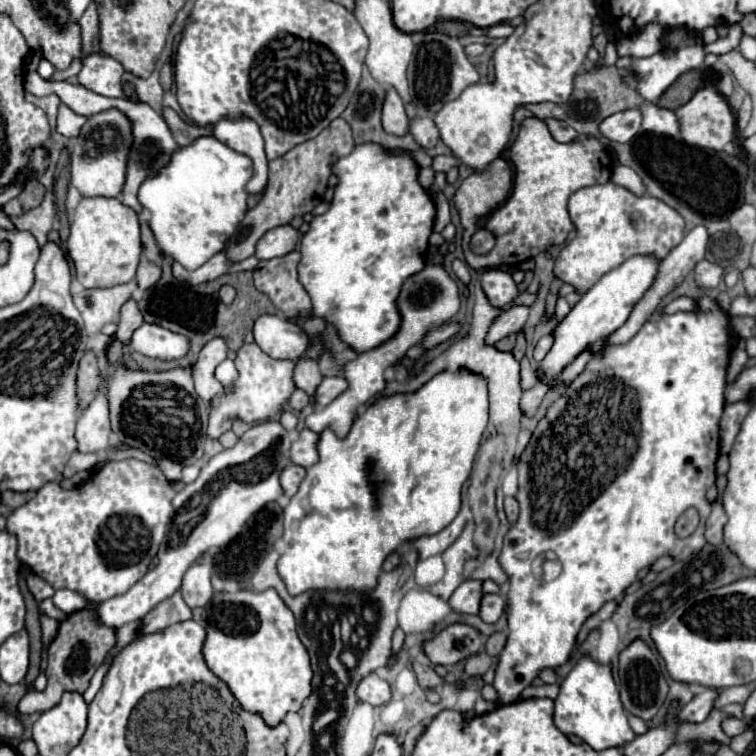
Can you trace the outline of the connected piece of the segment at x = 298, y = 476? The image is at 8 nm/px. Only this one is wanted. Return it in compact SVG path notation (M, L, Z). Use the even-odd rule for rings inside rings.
M291 464L291 466L287 466L283 470L283 474L281 474L281 486L283 486L283 490L285 490L285 494L289 498L297 492L297 488L299 488L301 480L305 478L305 474L307 474L305 468L303 466L295 466L295 464Z

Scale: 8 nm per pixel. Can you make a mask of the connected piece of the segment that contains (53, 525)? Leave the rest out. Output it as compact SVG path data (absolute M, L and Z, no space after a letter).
M141 460L107 462L79 488L65 490L57 482L47 482L35 494L35 498L31 498L7 518L7 530L19 540L19 560L55 590L69 588L79 592L89 602L103 602L125 594L147 574L173 514L173 496L175 490L171 488L169 480L165 476L153 474L153 464Z

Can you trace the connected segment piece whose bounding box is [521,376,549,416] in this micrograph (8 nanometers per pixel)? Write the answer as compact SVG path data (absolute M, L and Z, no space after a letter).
M539 376L537 384L535 384L533 388L529 388L529 390L523 392L523 398L521 398L521 410L523 410L527 416L533 416L533 414L535 414L537 406L541 404L543 396L545 396L547 390L549 390L549 386L547 386L547 382L543 382L543 378L547 378L547 376Z

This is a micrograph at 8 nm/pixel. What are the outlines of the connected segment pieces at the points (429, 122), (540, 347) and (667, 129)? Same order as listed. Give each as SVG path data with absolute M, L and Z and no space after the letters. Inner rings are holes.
M415 116L409 130L421 148L433 148L439 140L439 130L431 116Z
M553 334L547 336L547 338L541 338L535 346L535 360L541 362L545 358L545 354L551 350L551 346L553 346Z
M639 104L639 110L643 114L643 130L647 132L655 132L661 136L669 136L669 138L677 138L679 136L679 126L677 126L677 116L671 110L659 108L655 104Z

